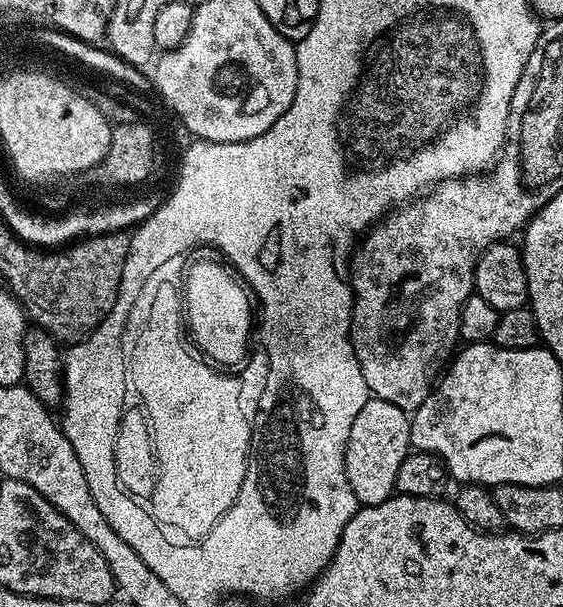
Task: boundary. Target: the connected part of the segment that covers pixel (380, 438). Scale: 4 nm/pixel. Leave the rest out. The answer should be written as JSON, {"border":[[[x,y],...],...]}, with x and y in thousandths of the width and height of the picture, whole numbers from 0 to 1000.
{"border":[[[671,654],[645,664],[645,677],[631,684],[631,697],[623,697],[623,717],[616,717],[613,774],[616,796],[623,796],[623,809],[631,809],[631,822],[643,834],[671,832],[700,817],[709,769],[716,769],[716,756],[730,743],[728,692],[721,675]]]}

